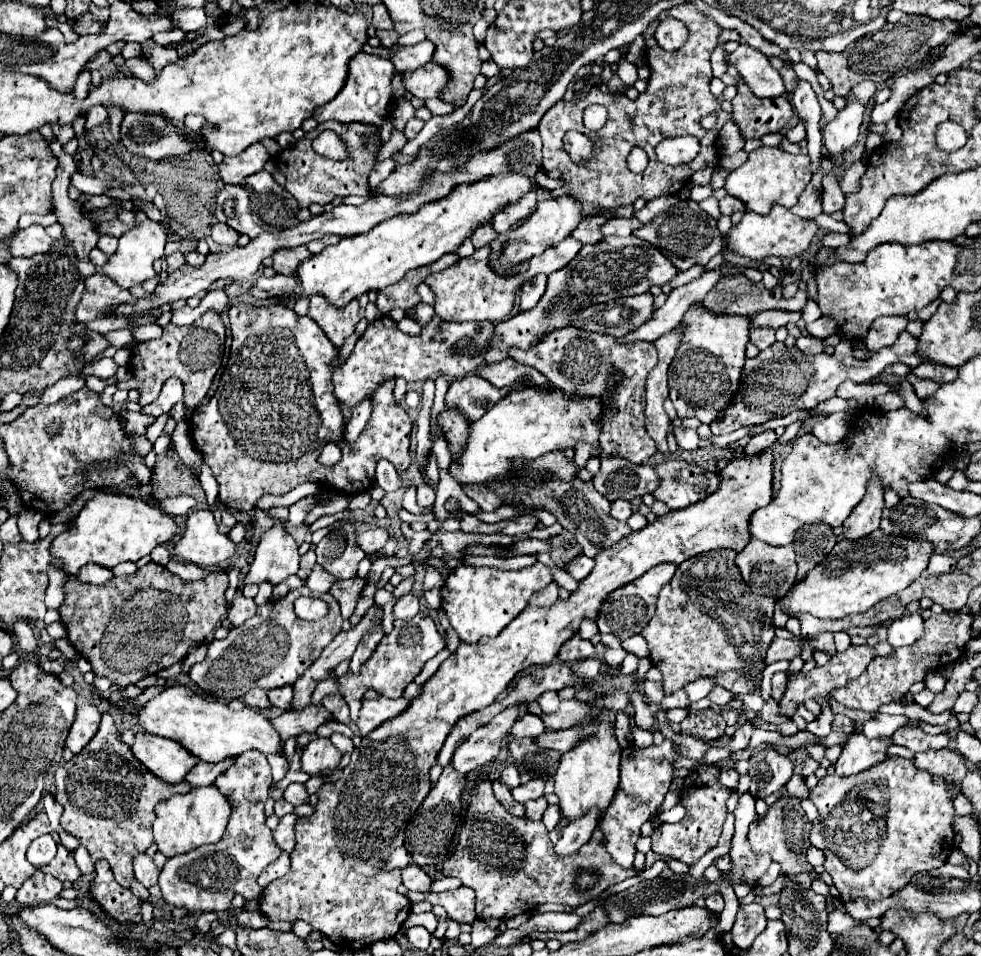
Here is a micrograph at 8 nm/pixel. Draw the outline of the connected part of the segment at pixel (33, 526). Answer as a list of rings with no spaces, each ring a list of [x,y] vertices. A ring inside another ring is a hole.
[[[24,510],[22,516],[20,516],[20,534],[22,534],[22,540],[28,540],[28,542],[36,542],[38,540],[38,524],[40,520],[44,520],[44,514],[42,512],[34,512],[34,510]]]

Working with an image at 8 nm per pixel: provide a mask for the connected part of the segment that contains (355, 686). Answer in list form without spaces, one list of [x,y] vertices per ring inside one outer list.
[[[416,614],[410,620],[394,620],[394,630],[382,638],[382,642],[378,644],[374,656],[362,666],[362,672],[358,676],[354,676],[352,672],[348,672],[346,676],[338,678],[340,682],[340,692],[346,698],[348,706],[350,706],[350,716],[352,722],[358,722],[358,710],[360,710],[360,700],[362,694],[368,688],[378,690],[382,696],[386,698],[400,698],[404,688],[420,674],[422,666],[436,656],[442,648],[446,646],[444,636],[438,632],[434,620],[428,614]]]

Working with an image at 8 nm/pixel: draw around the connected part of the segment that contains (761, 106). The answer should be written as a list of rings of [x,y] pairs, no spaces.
[[[742,78],[736,80],[738,94],[732,100],[732,122],[740,128],[746,140],[762,138],[764,134],[780,132],[794,116],[788,96],[762,100],[746,88]]]

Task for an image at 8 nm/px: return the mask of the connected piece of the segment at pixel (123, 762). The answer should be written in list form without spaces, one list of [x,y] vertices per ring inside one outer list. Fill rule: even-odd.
[[[104,714],[96,736],[84,750],[56,770],[54,798],[64,806],[60,820],[62,828],[78,838],[80,846],[90,852],[94,862],[106,860],[120,886],[130,888],[134,880],[132,860],[154,844],[154,806],[178,792],[190,792],[192,786],[188,782],[168,784],[154,776],[138,758],[134,758],[130,746],[114,736],[114,728],[112,716]]]

